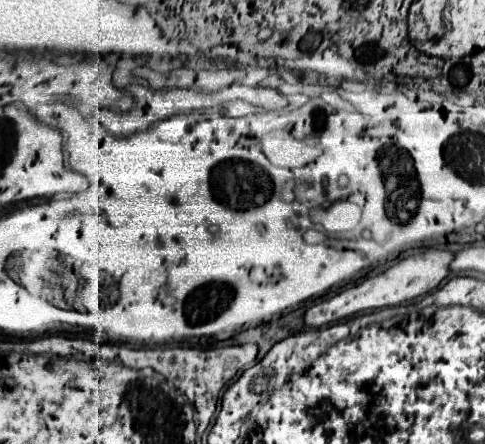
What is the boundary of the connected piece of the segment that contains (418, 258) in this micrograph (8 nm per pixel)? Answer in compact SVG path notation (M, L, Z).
M430 249L426 253L420 255L412 255L402 259L400 263L392 265L390 269L386 269L380 275L374 275L366 281L362 281L356 287L347 287L342 293L334 295L332 299L317 301L308 311L306 311L306 325L308 327L322 327L346 317L352 317L360 311L368 311L368 309L382 309L382 307L392 307L392 305L400 305L404 301L410 301L414 297L426 295L428 291L432 291L434 287L438 287L438 283L450 273L448 271L448 263L452 261L452 253L450 251L440 251L440 249Z

